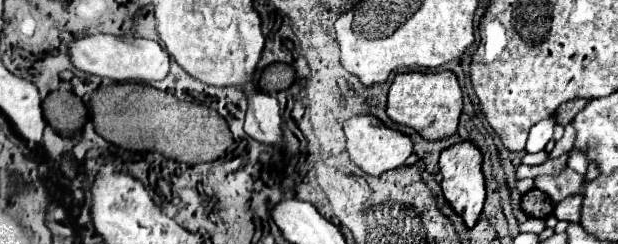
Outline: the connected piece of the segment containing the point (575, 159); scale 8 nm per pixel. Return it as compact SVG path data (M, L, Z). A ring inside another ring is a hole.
M575 149L569 151L569 167L571 167L573 171L581 173L581 175L587 173L587 161L585 161L585 157L583 157L581 151L575 151Z

